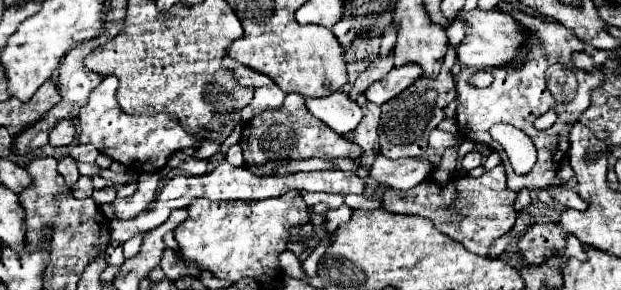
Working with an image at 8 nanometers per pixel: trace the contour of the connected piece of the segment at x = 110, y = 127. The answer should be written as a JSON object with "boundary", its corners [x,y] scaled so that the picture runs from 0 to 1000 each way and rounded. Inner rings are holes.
{"boundary":[[[166,266],[163,293],[147,321],[143,355],[127,390],[127,493],[153,500],[163,528],[208,576],[208,590],[227,597],[256,597],[269,548],[291,507],[314,507],[327,493],[327,466],[304,466],[282,403],[269,390],[253,397],[205,397],[188,355],[188,272]]]}

